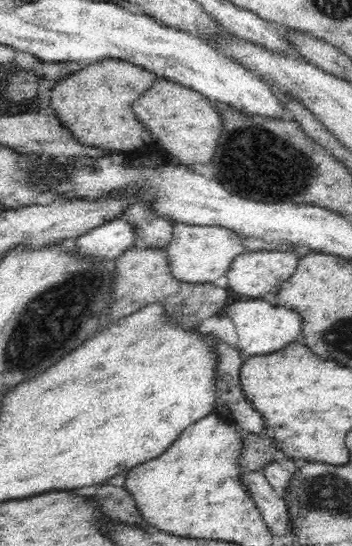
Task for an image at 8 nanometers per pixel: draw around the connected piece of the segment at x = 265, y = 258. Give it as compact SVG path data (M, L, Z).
M272 248L238 254L227 269L230 289L242 299L263 299L266 293L277 293L282 282L286 281L297 268L301 252L289 248Z

